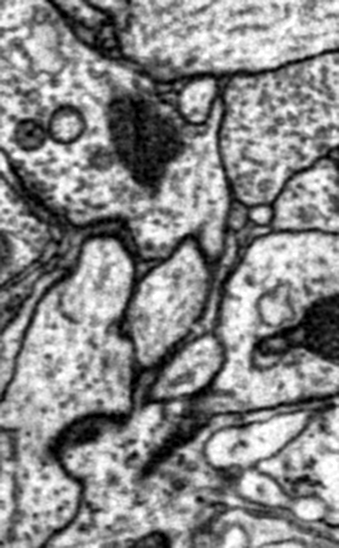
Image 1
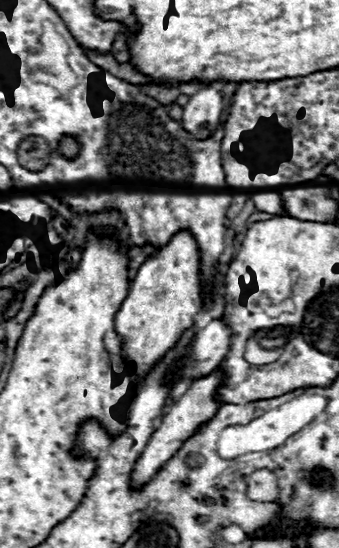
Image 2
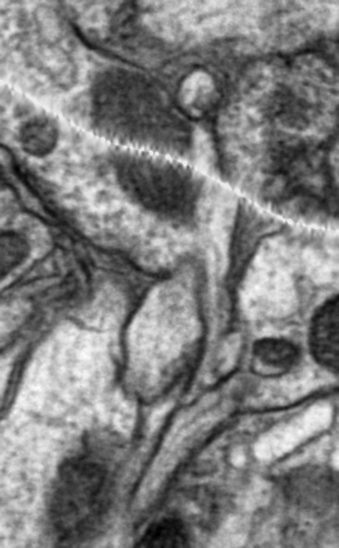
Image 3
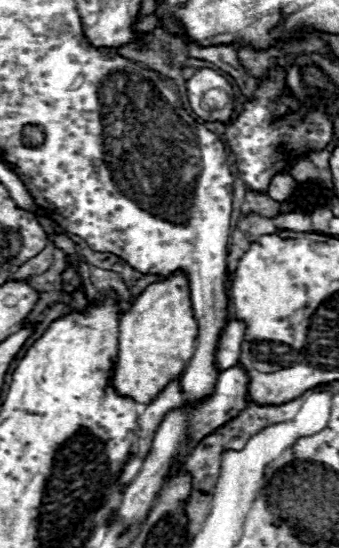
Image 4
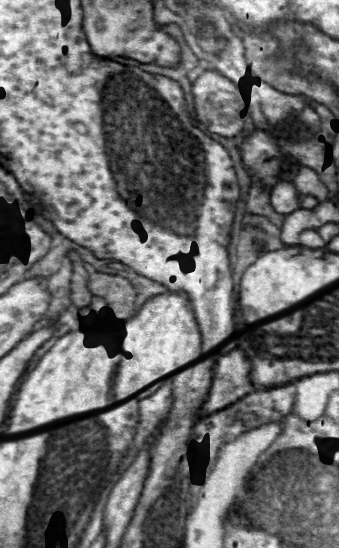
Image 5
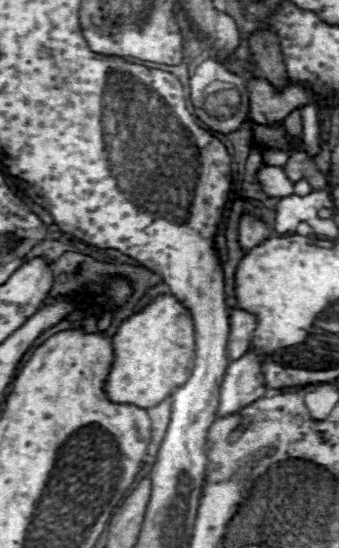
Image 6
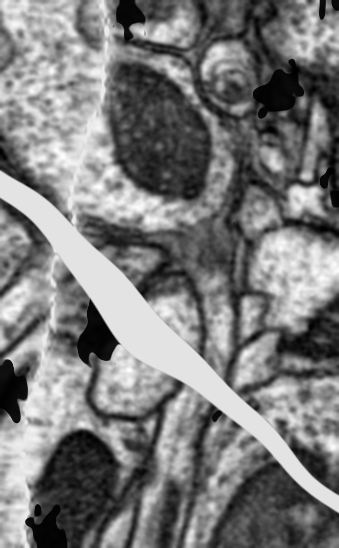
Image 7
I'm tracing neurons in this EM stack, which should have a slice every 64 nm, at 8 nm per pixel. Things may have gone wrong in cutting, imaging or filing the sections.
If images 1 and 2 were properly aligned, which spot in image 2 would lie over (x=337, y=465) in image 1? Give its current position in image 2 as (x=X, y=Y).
(x=336, y=457)

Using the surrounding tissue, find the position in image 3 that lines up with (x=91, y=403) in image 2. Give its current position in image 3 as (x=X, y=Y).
(x=98, y=415)

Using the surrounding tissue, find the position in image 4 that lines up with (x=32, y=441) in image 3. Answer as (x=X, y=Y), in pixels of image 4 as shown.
(x=26, y=439)

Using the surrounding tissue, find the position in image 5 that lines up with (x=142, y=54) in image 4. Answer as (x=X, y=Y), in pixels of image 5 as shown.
(x=145, y=59)

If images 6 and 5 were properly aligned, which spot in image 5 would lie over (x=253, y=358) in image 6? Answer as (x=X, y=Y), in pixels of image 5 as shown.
(x=247, y=346)

